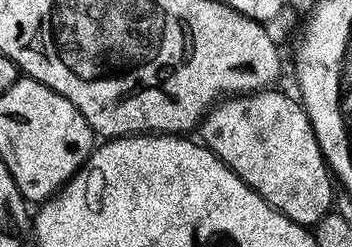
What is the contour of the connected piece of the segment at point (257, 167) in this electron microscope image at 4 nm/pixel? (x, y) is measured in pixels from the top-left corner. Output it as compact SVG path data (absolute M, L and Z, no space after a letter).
M276 90L241 93L217 102L204 116L198 131L204 134L203 146L215 153L247 187L254 188L275 211L280 211L295 223L315 225L329 214L334 179L324 161L324 154L320 152L317 129L308 120L303 106L293 96L292 100Z

